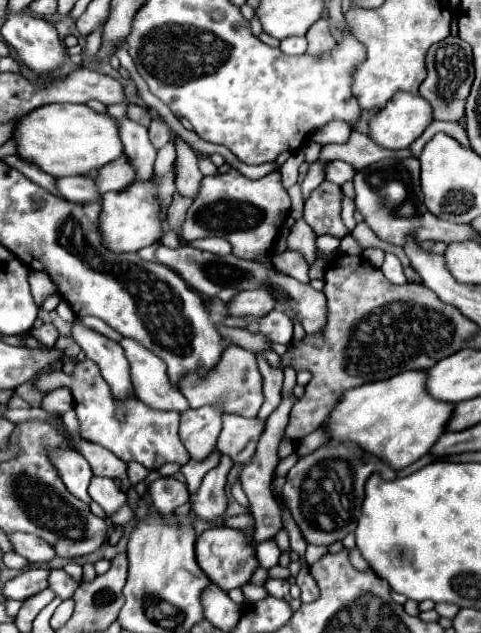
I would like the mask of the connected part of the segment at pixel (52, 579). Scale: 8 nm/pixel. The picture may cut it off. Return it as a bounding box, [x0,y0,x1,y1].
[49,569,81,597]

